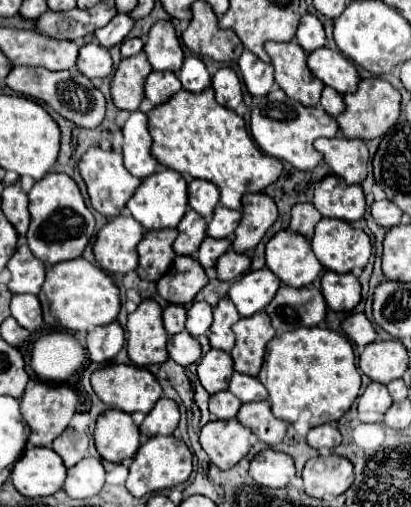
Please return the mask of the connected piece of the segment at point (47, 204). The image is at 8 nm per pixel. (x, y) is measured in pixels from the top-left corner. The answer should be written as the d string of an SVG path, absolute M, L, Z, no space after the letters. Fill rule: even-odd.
M50 172L32 186L28 198L30 198L32 222L26 236L32 254L48 266L80 258L94 234L94 216L86 208L78 184L66 174Z

